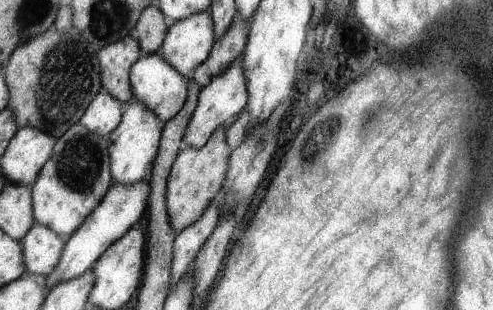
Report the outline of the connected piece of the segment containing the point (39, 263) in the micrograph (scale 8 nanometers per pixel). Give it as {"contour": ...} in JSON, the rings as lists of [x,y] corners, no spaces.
{"contour":[[[35,224],[31,231],[22,238],[23,257],[26,272],[48,276],[59,265],[66,238],[41,224]]]}

